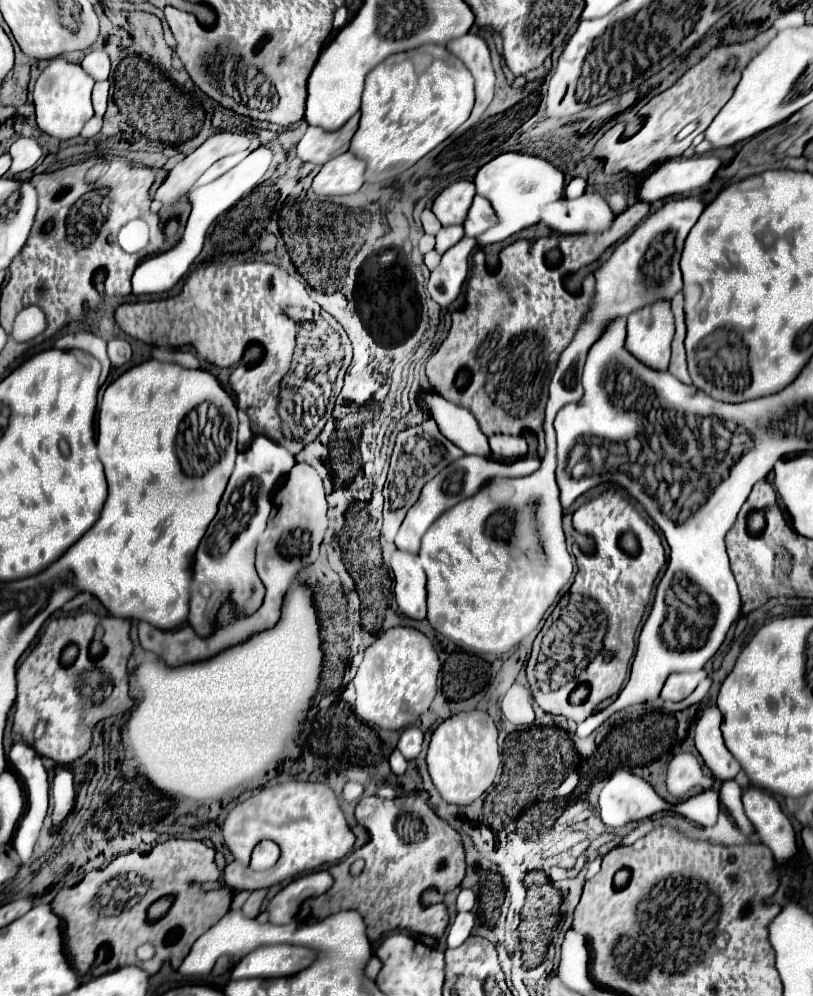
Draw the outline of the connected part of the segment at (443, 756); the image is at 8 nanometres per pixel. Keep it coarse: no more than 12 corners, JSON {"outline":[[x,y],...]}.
{"outline":[[459,712],[427,750],[433,784],[467,806],[497,776],[497,726]]}

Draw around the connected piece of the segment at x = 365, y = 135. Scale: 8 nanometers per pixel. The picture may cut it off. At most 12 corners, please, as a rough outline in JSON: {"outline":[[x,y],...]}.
{"outline":[[445,46],[365,78],[349,150],[395,178],[469,118],[473,76]]}

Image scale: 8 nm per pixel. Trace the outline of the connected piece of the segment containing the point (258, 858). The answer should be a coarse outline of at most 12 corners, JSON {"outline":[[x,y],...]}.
{"outline":[[261,840],[251,854],[253,870],[267,870],[279,860],[279,846]]}

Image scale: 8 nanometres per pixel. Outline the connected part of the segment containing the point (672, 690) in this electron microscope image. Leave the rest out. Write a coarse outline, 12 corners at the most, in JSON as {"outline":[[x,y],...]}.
{"outline":[[705,670],[671,674],[661,698],[687,698],[705,676]]}

